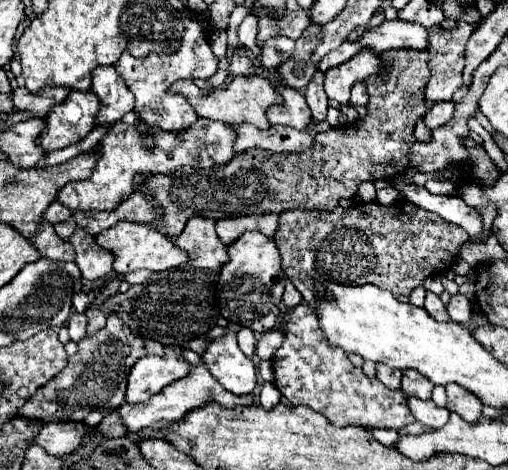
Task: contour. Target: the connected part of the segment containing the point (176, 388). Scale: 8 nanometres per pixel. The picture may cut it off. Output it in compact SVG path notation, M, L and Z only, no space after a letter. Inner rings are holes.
M198 365L198 367L192 367L184 379L170 383L168 387L164 387L164 391L152 395L146 403L124 403L122 407L116 409L116 413L120 415L120 419L124 419L124 425L128 427L130 433L138 433L160 421L172 423L172 421L184 417L184 413L192 411L192 407L202 407L208 401L218 401L222 407L236 407L236 405L252 405L254 397L252 395L244 395L244 397L232 395L220 383L216 383L216 379L212 379L212 375L208 373L208 369L204 365Z

